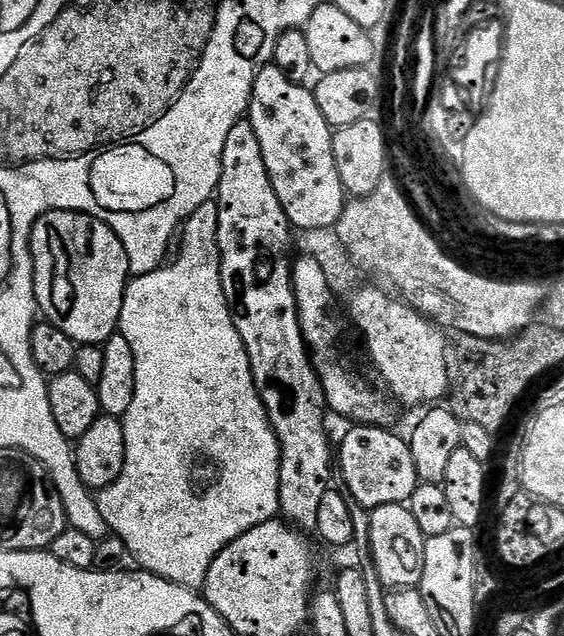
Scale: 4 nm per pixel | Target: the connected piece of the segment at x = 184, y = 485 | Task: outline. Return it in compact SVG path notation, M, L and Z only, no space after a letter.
M212 200L201 204L201 208L197 208L197 212L189 215L181 227L183 243L180 259L172 266L164 264L158 270L132 277L127 283L127 291L119 313L118 333L123 334L125 340L129 340L129 348L133 348L133 360L137 364L137 388L133 392L133 404L129 404L129 412L125 412L125 416L121 419L125 432L125 468L121 468L121 476L117 476L113 484L98 491L95 500L97 508L101 508L101 516L105 516L108 531L114 537L120 538L125 548L129 548L129 552L133 552L140 568L149 574L161 576L167 582L194 591L203 587L213 560L225 547L233 544L233 540L237 540L245 532L272 521L279 514L279 481L281 480L279 441L269 424L269 416L265 412L263 401L255 387L249 356L233 324L233 316L225 296L217 244L218 215L218 201Z

